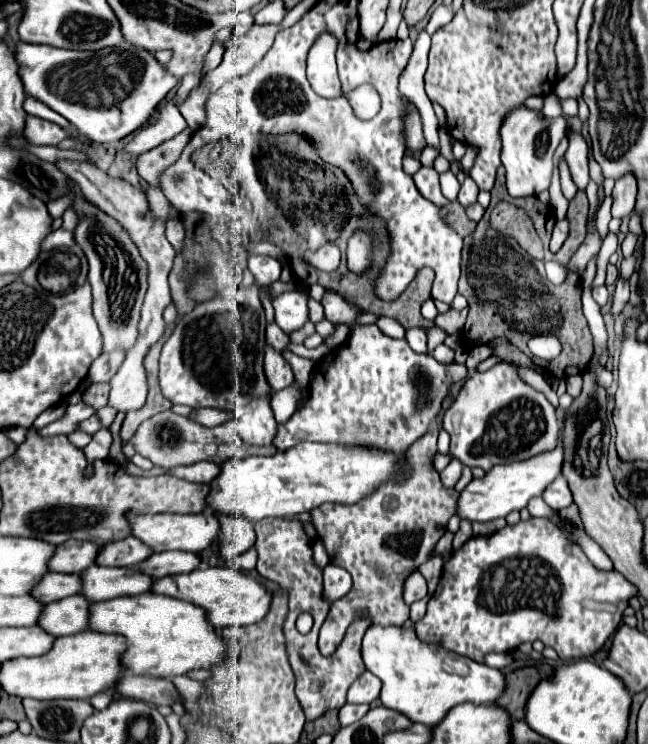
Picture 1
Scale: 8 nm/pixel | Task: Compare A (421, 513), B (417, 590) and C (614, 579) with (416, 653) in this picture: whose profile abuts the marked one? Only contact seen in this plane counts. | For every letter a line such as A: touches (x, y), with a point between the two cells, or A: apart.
A: touches (386, 625)
B: apart
C: touches (445, 648)

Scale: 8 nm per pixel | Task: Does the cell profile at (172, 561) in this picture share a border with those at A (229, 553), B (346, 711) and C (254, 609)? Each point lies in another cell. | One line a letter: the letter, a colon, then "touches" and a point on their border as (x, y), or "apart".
A: apart
B: apart
C: touches (177, 573)

